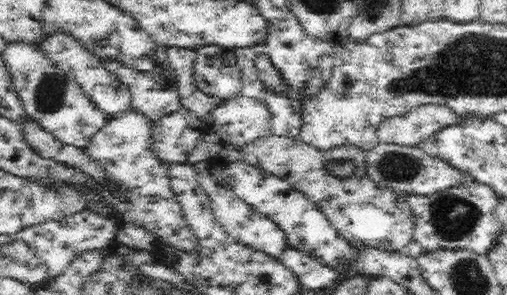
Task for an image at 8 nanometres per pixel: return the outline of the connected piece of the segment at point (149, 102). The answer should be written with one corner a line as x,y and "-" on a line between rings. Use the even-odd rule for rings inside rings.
105,60
104,67
111,72
119,83
126,85
131,93
131,109
138,112
150,121
170,115
172,112
181,109
180,96
177,88
171,81
164,77
164,71
170,67
162,67
155,62
152,70
136,70
125,67
119,61

